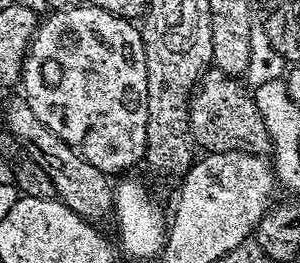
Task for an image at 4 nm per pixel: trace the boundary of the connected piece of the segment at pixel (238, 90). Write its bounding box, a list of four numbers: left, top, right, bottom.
[190,69,271,156]

